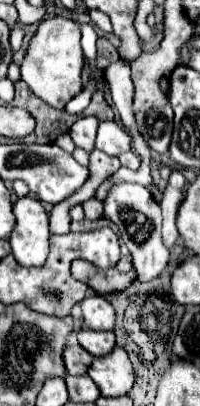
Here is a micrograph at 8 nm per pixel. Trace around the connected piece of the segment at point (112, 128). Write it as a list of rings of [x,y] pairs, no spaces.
[[[100,122],[98,136],[96,136],[96,148],[110,156],[120,156],[122,152],[128,152],[132,148],[132,138],[116,122]]]

